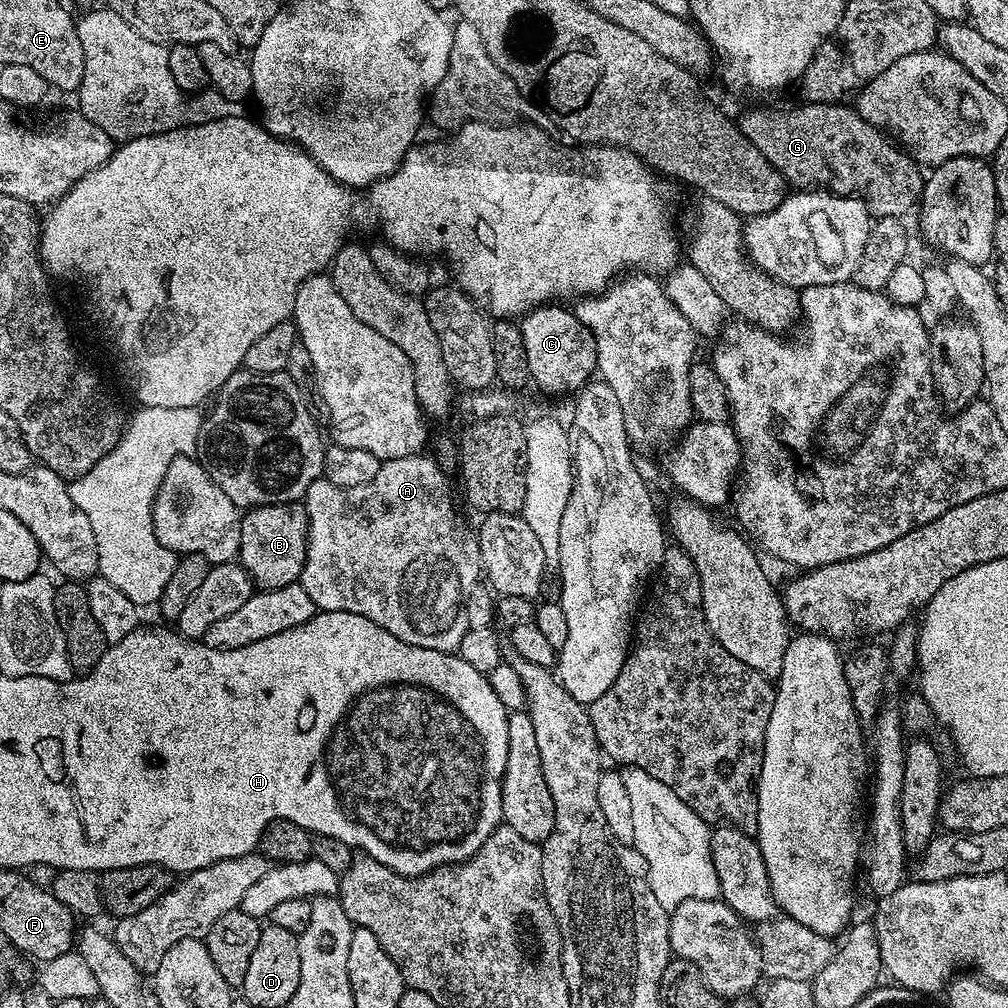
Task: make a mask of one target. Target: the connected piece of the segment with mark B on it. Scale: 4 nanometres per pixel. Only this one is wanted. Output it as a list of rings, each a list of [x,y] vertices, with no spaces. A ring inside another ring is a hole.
[[[293,502],[290,504],[259,504],[257,508],[249,508],[240,517],[240,550],[238,553],[239,563],[243,564],[244,568],[251,576],[253,585],[257,589],[267,590],[269,588],[281,588],[287,584],[297,583],[305,575],[306,565],[308,563],[308,509],[303,503]]]

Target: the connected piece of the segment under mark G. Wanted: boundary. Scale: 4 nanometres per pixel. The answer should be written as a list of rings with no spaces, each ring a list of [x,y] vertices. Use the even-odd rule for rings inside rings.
[[[840,102],[801,105],[785,116],[768,108],[752,108],[738,120],[742,134],[758,146],[789,185],[812,186],[817,180],[817,185],[831,186],[837,193],[859,194],[869,201],[876,200],[881,217],[900,218],[903,212],[917,207],[926,180],[920,177],[921,165],[903,147],[895,148],[883,136],[885,133],[860,116],[855,107],[843,108]]]

